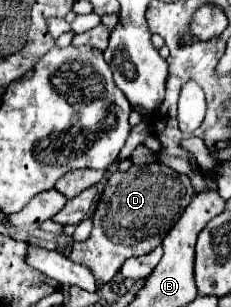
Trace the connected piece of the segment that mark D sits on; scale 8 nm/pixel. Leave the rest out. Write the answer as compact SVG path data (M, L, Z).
M158 162L132 166L128 172L114 172L104 184L100 202L94 210L94 226L90 238L76 242L68 258L88 266L100 288L112 280L124 260L150 254L154 248L158 248L162 244L162 238L190 204L192 196L194 188L190 178Z

